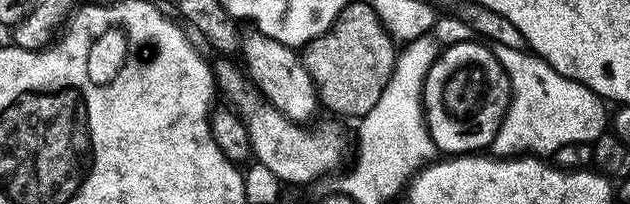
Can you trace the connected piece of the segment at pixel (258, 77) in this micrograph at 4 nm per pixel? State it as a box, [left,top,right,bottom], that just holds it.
[240,29,320,124]

